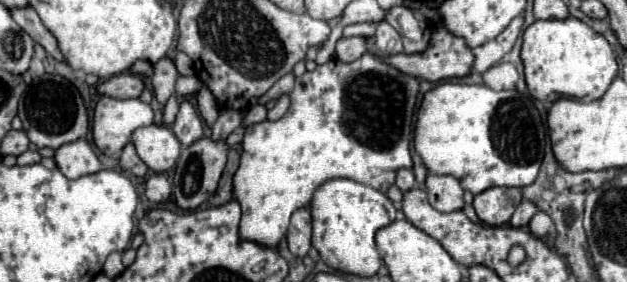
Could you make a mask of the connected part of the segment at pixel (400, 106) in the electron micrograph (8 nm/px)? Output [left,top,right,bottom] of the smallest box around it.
[233,51,419,247]

